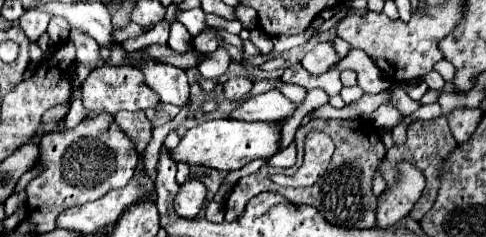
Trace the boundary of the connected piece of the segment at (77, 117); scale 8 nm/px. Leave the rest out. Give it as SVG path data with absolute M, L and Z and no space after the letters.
M76 89L76 93L74 93L74 101L72 101L72 107L70 107L70 111L68 111L66 119L64 119L64 129L68 131L68 129L76 127L82 119L84 119L84 107L82 107L82 103L80 103L80 89Z

